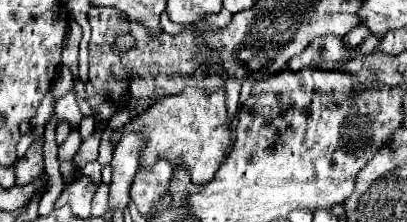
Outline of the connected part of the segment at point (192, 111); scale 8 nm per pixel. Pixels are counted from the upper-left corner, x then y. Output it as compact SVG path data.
M192 87L180 95L158 99L146 113L128 123L128 131L138 131L146 137L146 145L140 151L140 167L150 169L158 159L166 159L172 165L188 167L192 183L204 185L212 181L226 157L226 149L232 145L234 129L226 119L224 89L212 97L204 97L202 89Z

